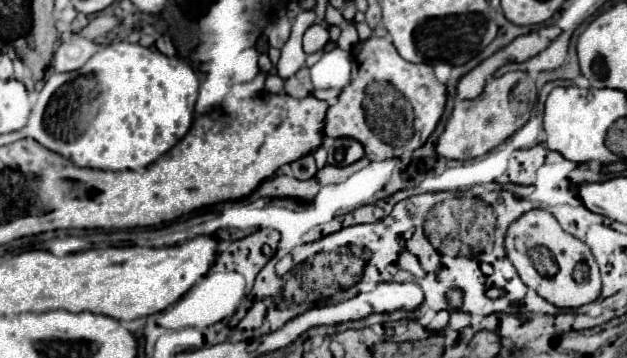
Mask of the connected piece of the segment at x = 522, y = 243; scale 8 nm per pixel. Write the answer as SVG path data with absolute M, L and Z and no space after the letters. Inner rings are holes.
M532 209L524 215L520 215L506 231L504 237L504 247L506 247L506 257L512 261L512 265L516 267L520 279L534 289L540 297L544 297L548 303L556 305L556 307L566 307L566 309L576 309L580 305L586 305L594 299L598 299L600 295L600 273L598 273L598 265L590 253L590 247L586 243L582 243L580 239L576 239L574 235L566 233L558 221L554 219L554 215L546 209ZM536 245L546 245L556 263L558 263L558 273L554 277L542 277L530 257L528 251Z

